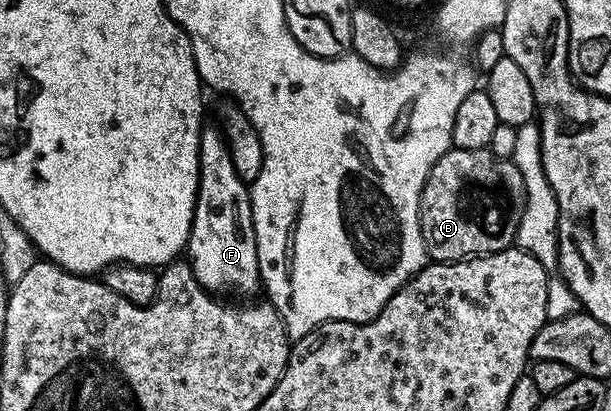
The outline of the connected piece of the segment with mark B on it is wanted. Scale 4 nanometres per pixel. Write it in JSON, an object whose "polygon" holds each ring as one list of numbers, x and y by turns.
{"polygon":[[452,147,433,165,419,198,419,224,428,256,440,263,453,263,505,250,516,242,526,204,525,181,515,162,498,159,490,149]]}

